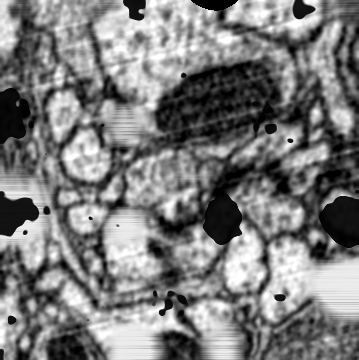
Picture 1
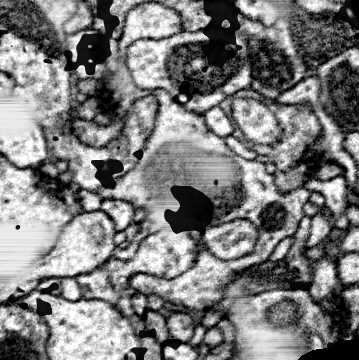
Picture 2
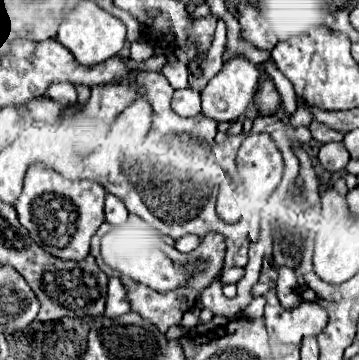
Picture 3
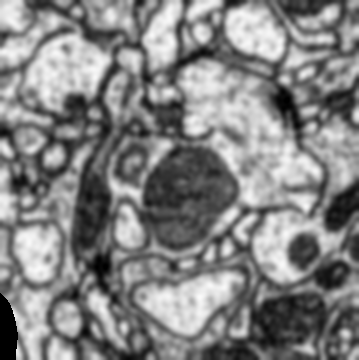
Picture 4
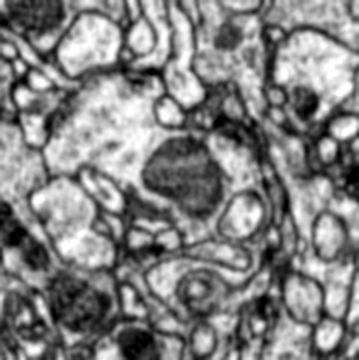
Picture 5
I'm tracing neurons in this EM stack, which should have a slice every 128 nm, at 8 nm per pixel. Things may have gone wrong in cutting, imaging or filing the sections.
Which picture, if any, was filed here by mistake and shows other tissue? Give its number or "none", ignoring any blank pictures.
1

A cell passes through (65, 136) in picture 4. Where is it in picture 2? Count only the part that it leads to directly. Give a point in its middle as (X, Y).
(156, 323)

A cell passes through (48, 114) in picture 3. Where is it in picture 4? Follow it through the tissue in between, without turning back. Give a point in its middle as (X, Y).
(338, 75)

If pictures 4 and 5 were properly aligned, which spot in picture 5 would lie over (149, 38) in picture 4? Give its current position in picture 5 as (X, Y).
(194, 51)

